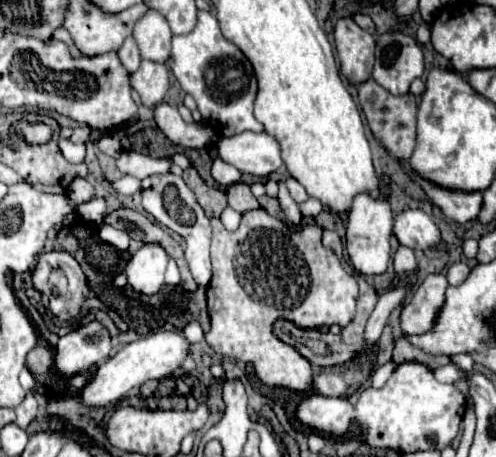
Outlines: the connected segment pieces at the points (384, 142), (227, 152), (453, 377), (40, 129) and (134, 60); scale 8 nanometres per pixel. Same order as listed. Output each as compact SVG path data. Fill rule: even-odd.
M368 80L358 86L358 98L362 112L366 116L366 122L378 140L378 144L396 160L408 160L412 156L412 150L416 146L416 96L404 94L394 96L388 90L384 90L378 82Z
M242 132L218 142L218 156L238 168L242 174L268 176L282 166L276 138L262 132Z
M440 366L440 368L434 370L434 376L436 376L436 380L440 380L440 382L452 384L452 382L456 382L456 380L462 376L462 372L460 372L456 366Z
M18 122L16 124L16 130L22 132L28 142L40 142L40 144L48 142L50 140L50 134L52 134L52 130L46 124L26 124L26 122Z
M126 38L126 42L122 44L122 48L118 50L118 58L124 64L124 68L128 72L136 72L140 66L140 54L138 54L138 46L134 42L134 38Z

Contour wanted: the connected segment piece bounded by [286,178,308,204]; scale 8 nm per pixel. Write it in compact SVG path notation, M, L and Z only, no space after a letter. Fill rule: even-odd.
M288 178L288 180L286 180L286 186L288 186L288 190L290 190L292 198L294 198L298 204L302 204L304 200L308 200L308 194L306 194L304 186L302 186L298 180L294 180L294 178Z

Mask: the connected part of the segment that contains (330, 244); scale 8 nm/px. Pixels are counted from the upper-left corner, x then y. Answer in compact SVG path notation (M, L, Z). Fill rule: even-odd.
M324 230L322 234L322 244L332 250L338 258L340 258L340 252L342 252L342 242L340 242L340 236L334 232L334 230Z

